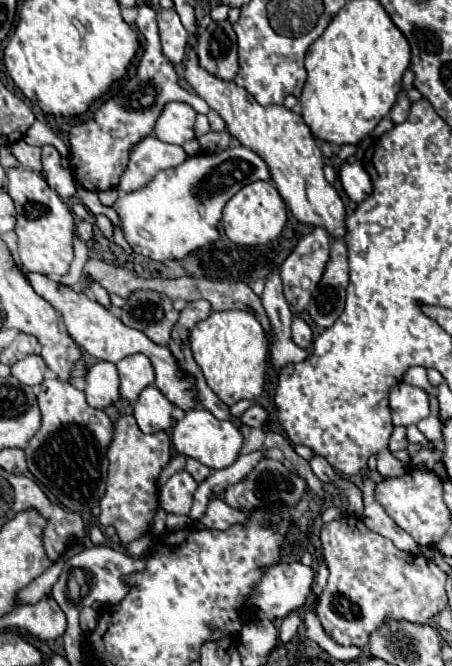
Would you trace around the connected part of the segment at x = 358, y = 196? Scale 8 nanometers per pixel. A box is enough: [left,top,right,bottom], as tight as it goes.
[338,160,372,202]

